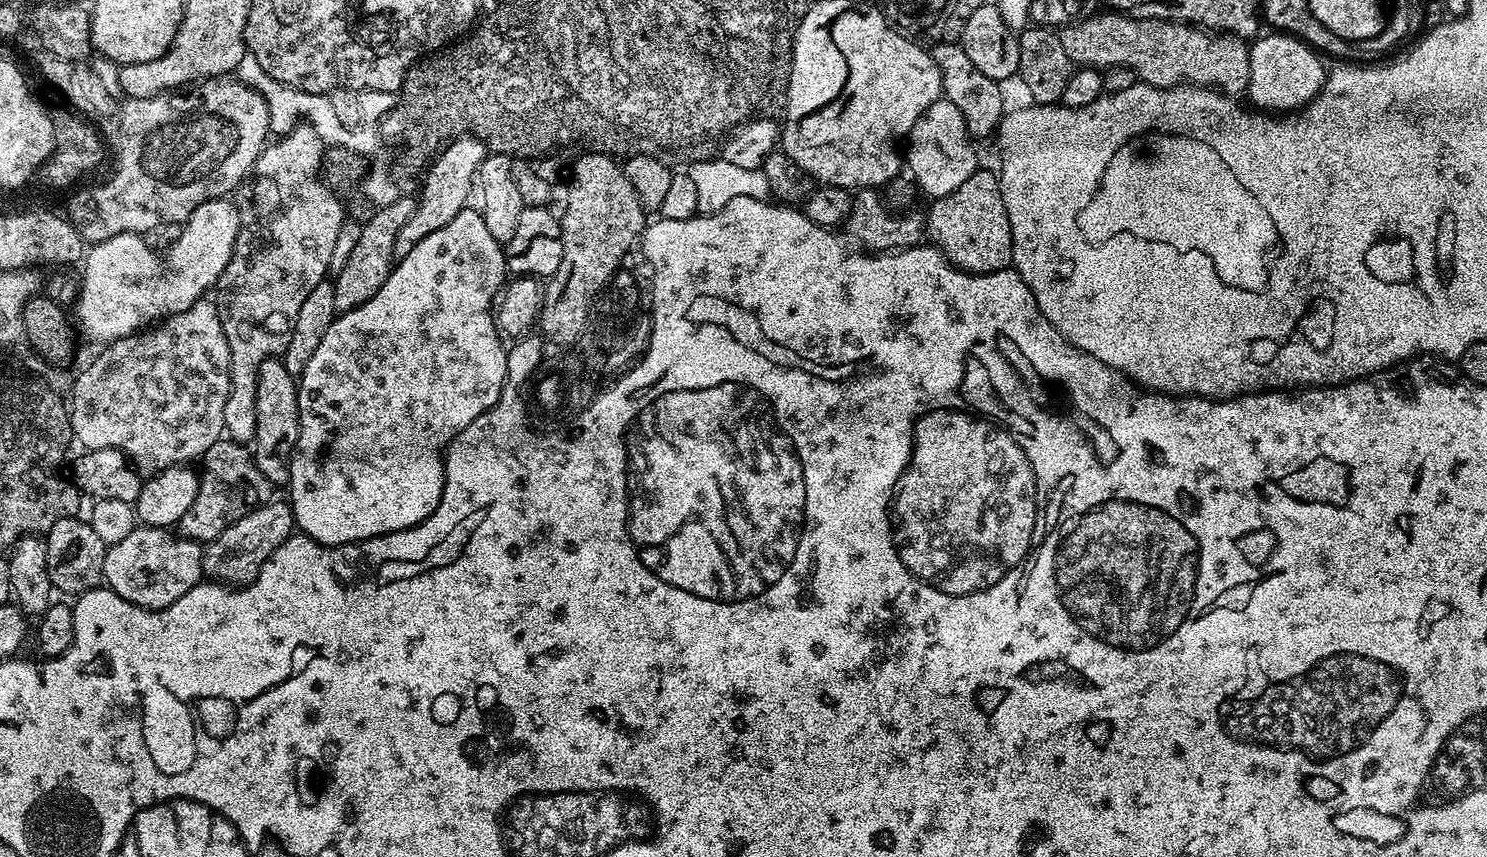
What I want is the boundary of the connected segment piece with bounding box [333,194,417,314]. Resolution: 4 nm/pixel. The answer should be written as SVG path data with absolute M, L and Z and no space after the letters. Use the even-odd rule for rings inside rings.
M402 194L394 202L377 207L376 213L368 221L363 221L354 251L350 253L350 258L346 258L346 266L333 279L334 306L338 314L356 309L381 288L394 267L394 244L398 242L398 234L401 233L402 226L410 222L416 201L415 195Z

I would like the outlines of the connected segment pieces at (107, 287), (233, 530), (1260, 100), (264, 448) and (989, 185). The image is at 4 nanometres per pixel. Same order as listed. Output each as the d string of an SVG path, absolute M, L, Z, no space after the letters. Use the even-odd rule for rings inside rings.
M225 198L198 206L190 219L184 221L179 229L180 237L169 246L165 256L155 256L144 241L147 239L134 232L91 245L82 264L80 292L74 303L74 324L79 335L97 340L97 345L103 346L186 310L201 299L207 293L204 291L215 285L222 270L226 270L239 229L237 205Z
M273 498L267 504L259 504L253 512L226 526L218 538L207 541L204 548L204 576L209 581L229 586L246 585L258 578L264 563L272 558L274 550L282 546L282 542L286 542L293 532L291 503L284 501L283 504L279 498Z
M1273 31L1270 35L1253 39L1248 49L1250 82L1246 93L1247 103L1265 114L1299 113L1322 90L1326 67L1319 60L1321 57L1317 50L1303 40L1283 31Z
M283 359L262 361L256 375L256 438L254 459L258 470L266 474L273 486L287 485L292 469L292 454L296 447L300 415L298 414L297 377L286 370Z
M977 170L953 193L933 199L929 204L929 208L926 208L927 239L943 252L951 264L966 272L997 272L1011 265L1012 227L1006 214L1006 202L1002 202L1002 190L995 171Z

